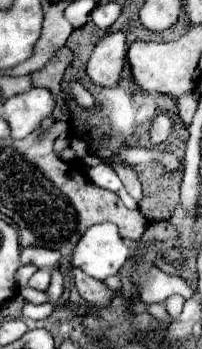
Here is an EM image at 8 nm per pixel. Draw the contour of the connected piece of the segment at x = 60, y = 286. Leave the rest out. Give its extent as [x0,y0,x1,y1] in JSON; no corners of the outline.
[46,268,64,302]

